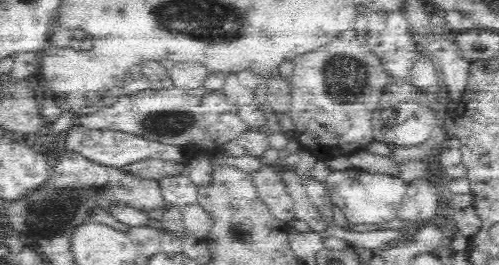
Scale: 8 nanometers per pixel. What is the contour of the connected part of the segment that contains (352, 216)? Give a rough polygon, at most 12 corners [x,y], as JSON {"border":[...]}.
{"border":[[351,169],[326,176],[328,200],[349,224],[390,222],[408,188]]}

